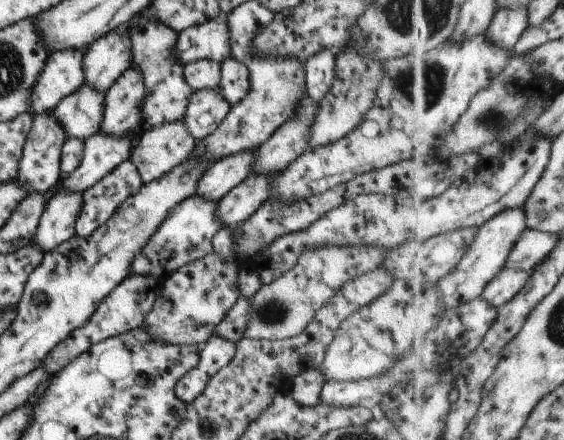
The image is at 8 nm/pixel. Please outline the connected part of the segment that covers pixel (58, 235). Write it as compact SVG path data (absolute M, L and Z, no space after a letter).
M61 189L47 201L32 244L47 253L78 232L82 214L82 192Z

